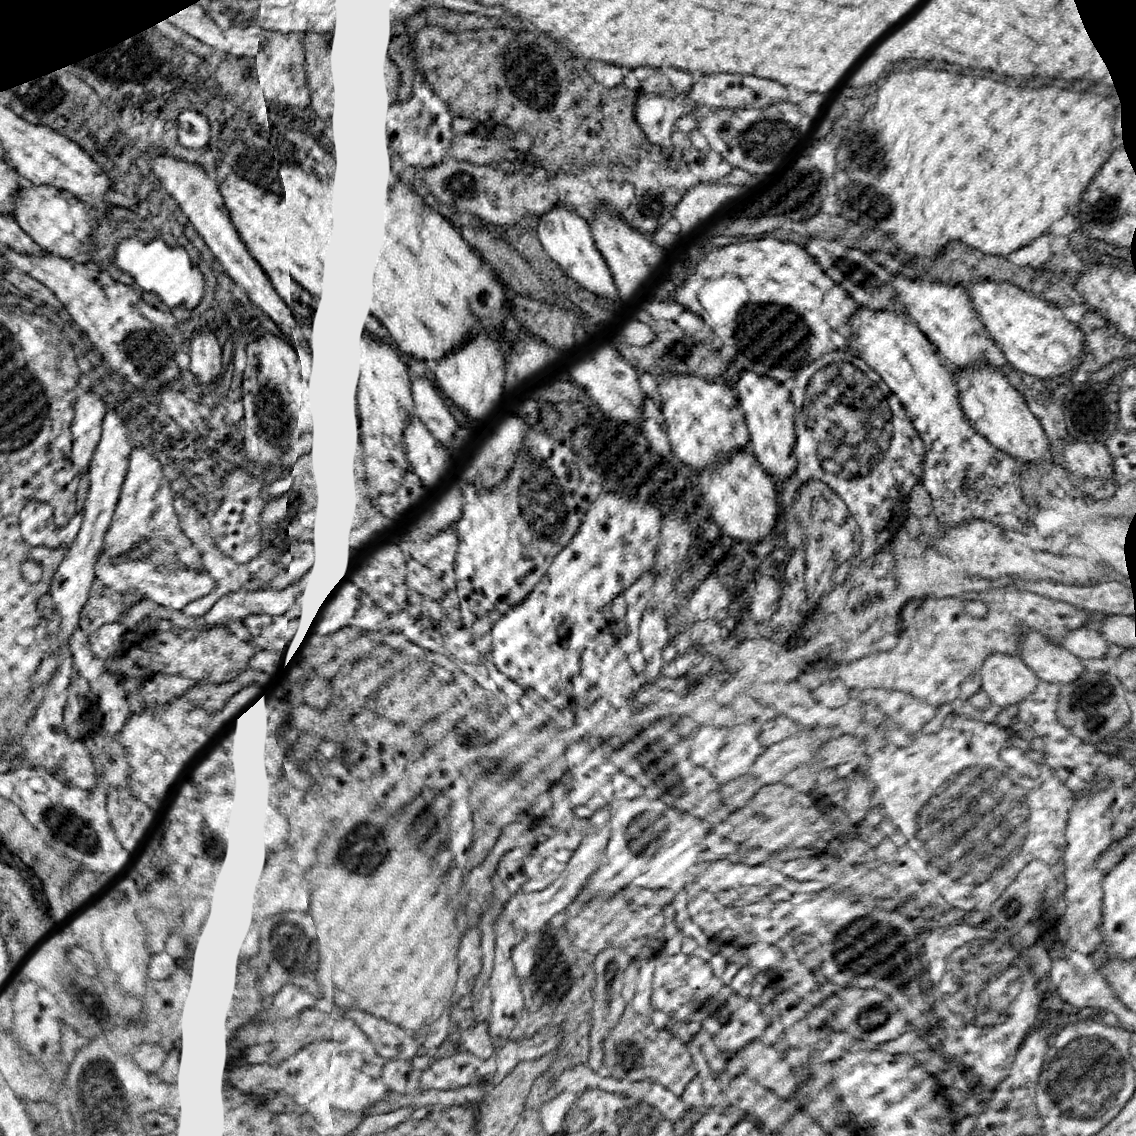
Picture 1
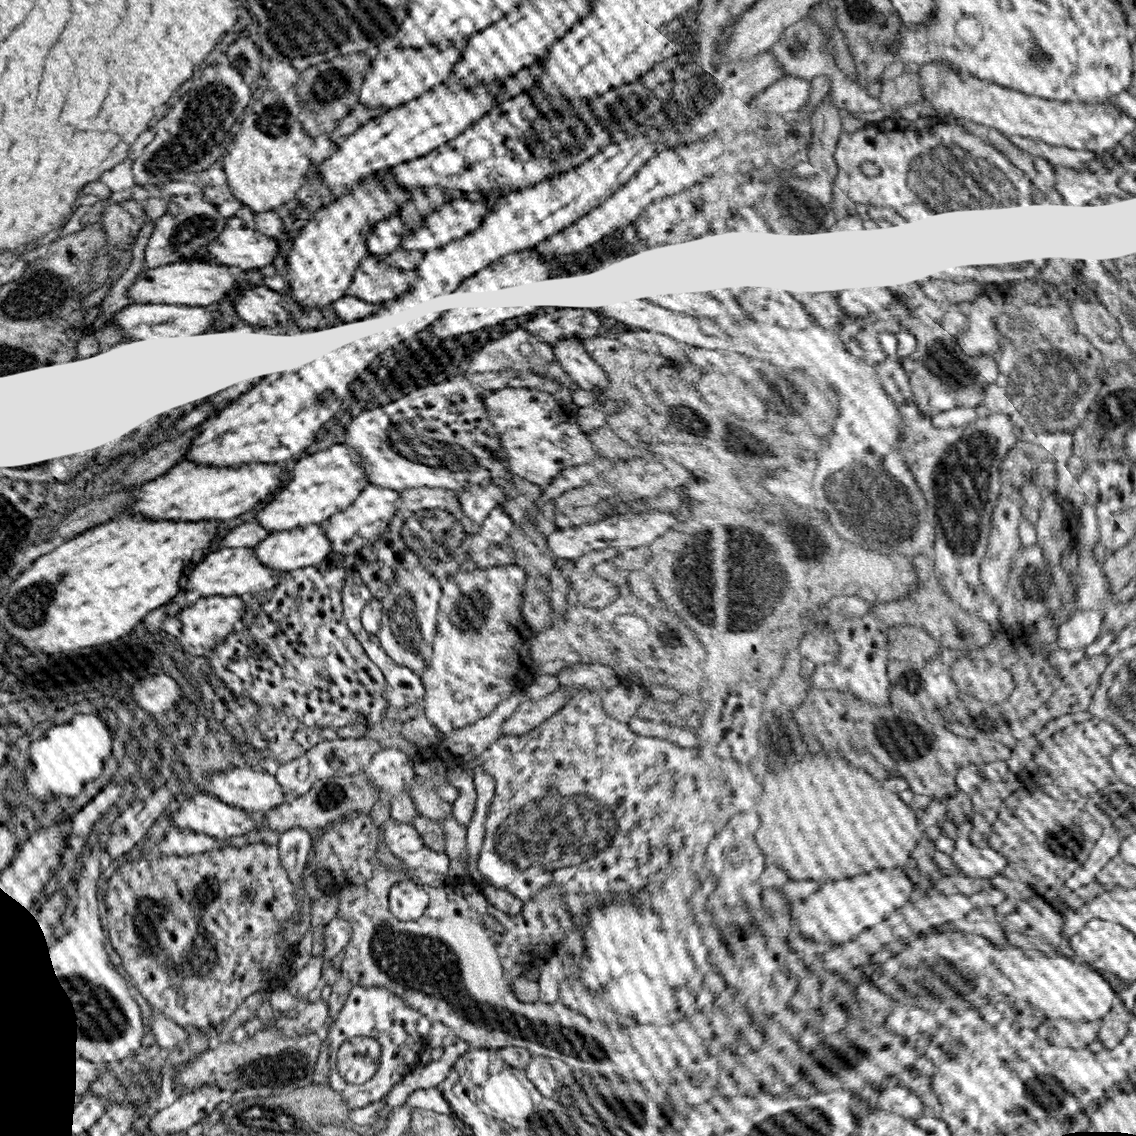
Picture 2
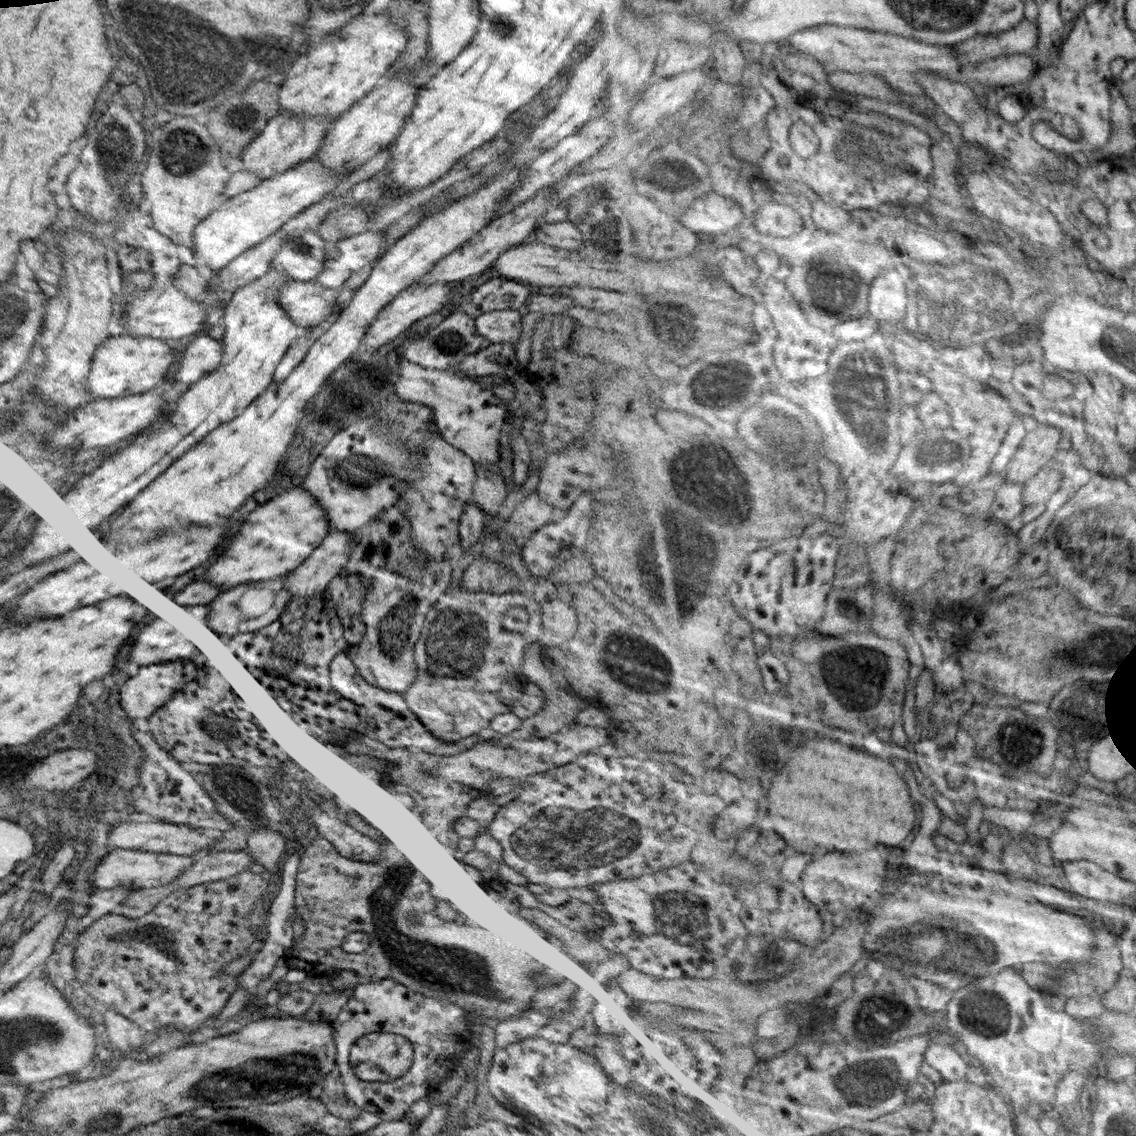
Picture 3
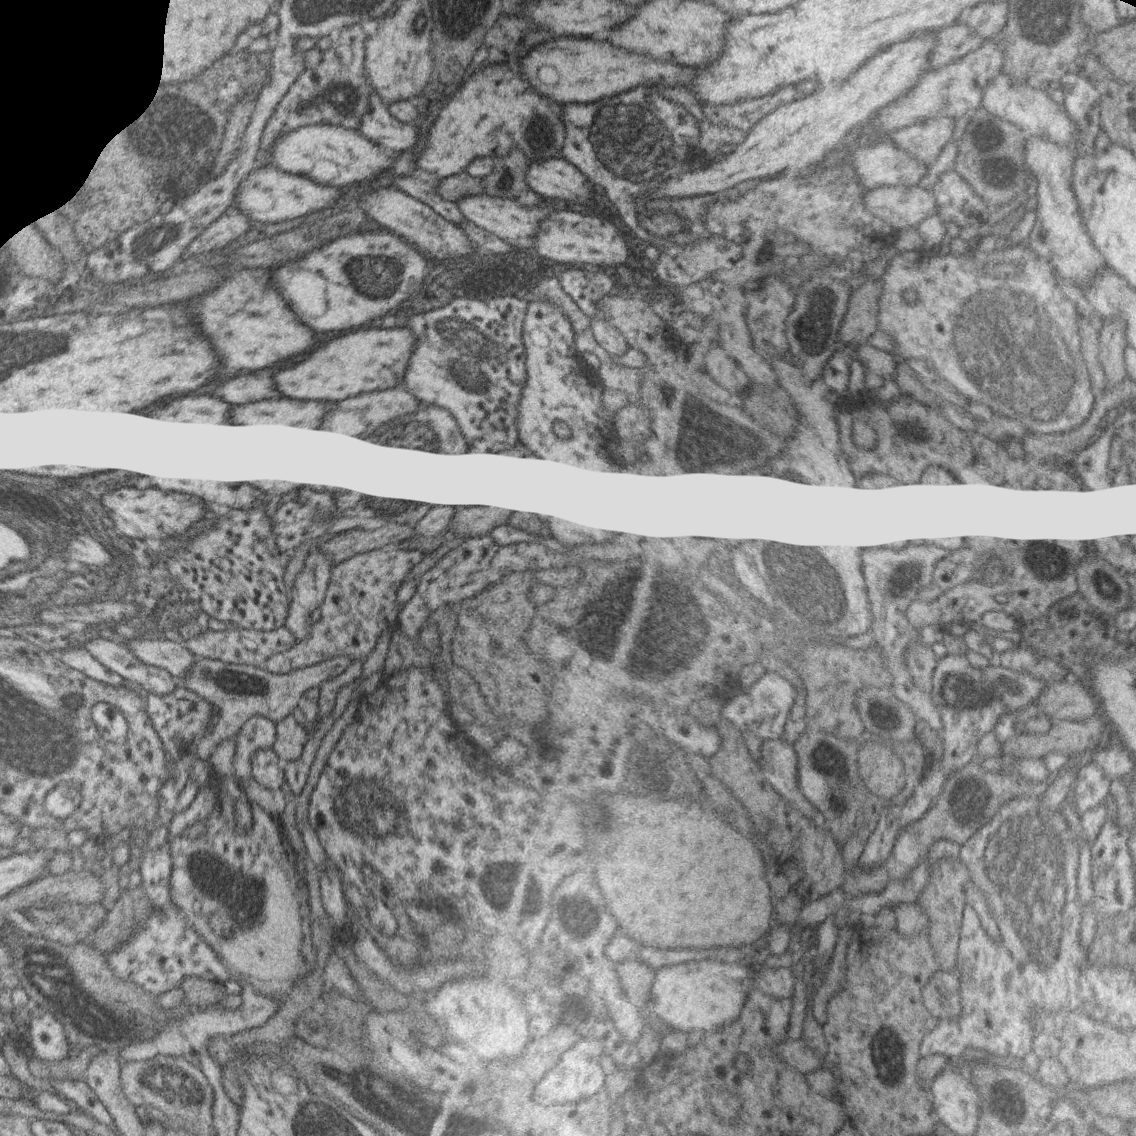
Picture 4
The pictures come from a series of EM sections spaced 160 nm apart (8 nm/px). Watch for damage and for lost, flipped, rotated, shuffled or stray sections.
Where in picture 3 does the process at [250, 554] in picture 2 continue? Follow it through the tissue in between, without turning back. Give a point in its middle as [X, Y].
[163, 640]

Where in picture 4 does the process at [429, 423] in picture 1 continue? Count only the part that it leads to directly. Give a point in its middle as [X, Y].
[242, 390]

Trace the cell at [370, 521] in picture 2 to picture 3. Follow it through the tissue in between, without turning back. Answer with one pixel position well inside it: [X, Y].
[333, 553]

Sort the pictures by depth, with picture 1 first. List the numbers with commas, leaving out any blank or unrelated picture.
1, 4, 2, 3

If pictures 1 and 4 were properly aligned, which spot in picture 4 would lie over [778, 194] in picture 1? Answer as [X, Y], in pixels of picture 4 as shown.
[457, 18]

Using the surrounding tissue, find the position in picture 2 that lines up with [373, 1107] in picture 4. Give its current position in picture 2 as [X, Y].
[588, 1097]

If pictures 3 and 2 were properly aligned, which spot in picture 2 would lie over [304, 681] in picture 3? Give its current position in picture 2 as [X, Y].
[323, 633]

